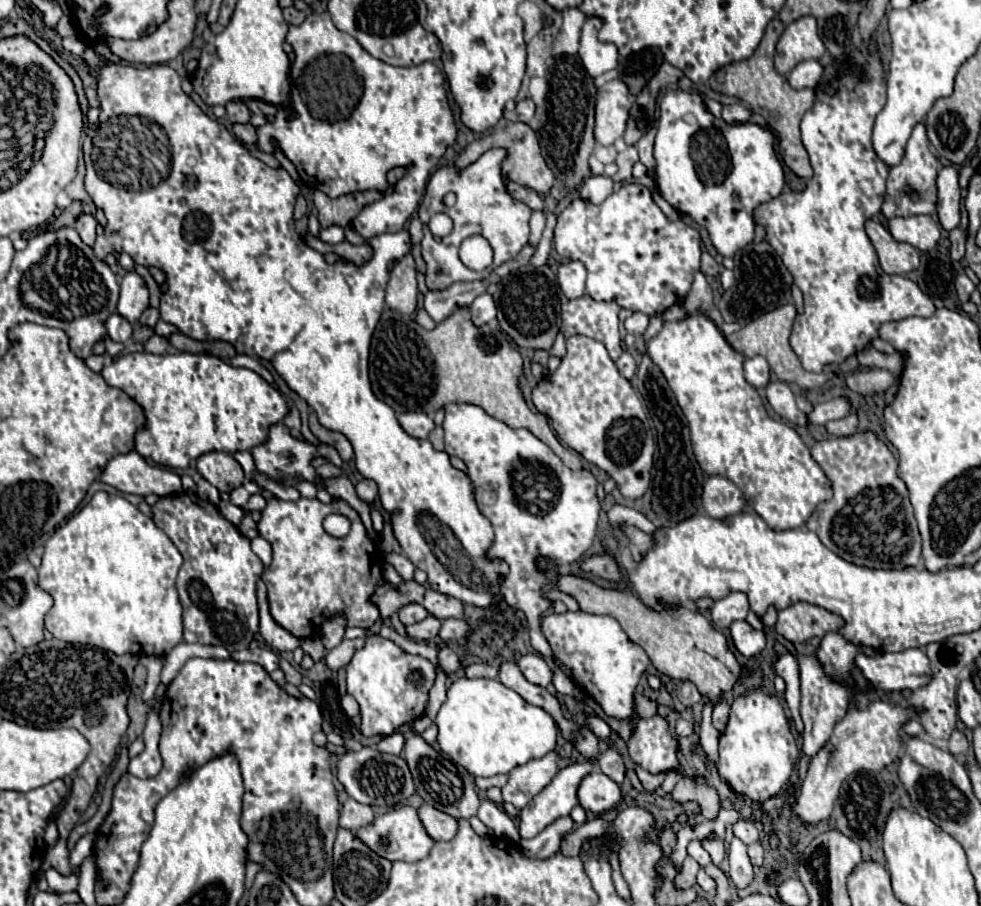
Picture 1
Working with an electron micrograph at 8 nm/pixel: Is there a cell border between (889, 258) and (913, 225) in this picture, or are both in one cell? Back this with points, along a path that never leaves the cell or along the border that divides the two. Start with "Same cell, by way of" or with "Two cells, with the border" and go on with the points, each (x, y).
Two cells, with the border (886, 222), (887, 229), (890, 231), (890, 234), (892, 234), (892, 236), (898, 242), (905, 242), (906, 244), (911, 244), (920, 252)

